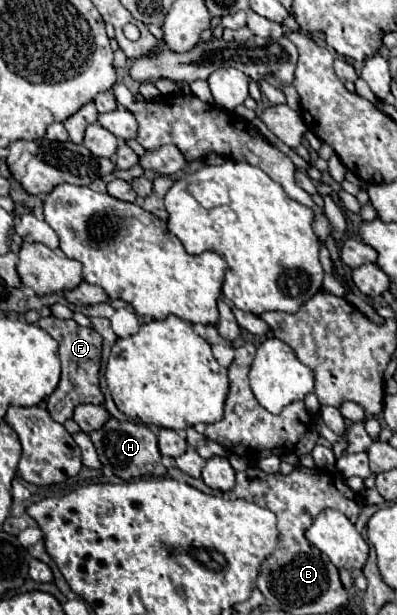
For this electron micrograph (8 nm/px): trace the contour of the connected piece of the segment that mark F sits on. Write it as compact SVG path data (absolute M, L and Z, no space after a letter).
M55 316L39 318L37 322L59 342L61 360L61 380L55 392L47 400L47 410L51 418L59 424L73 416L73 410L81 404L101 404L103 392L99 388L99 364L101 364L101 336L93 328L79 326L75 320L59 320Z

